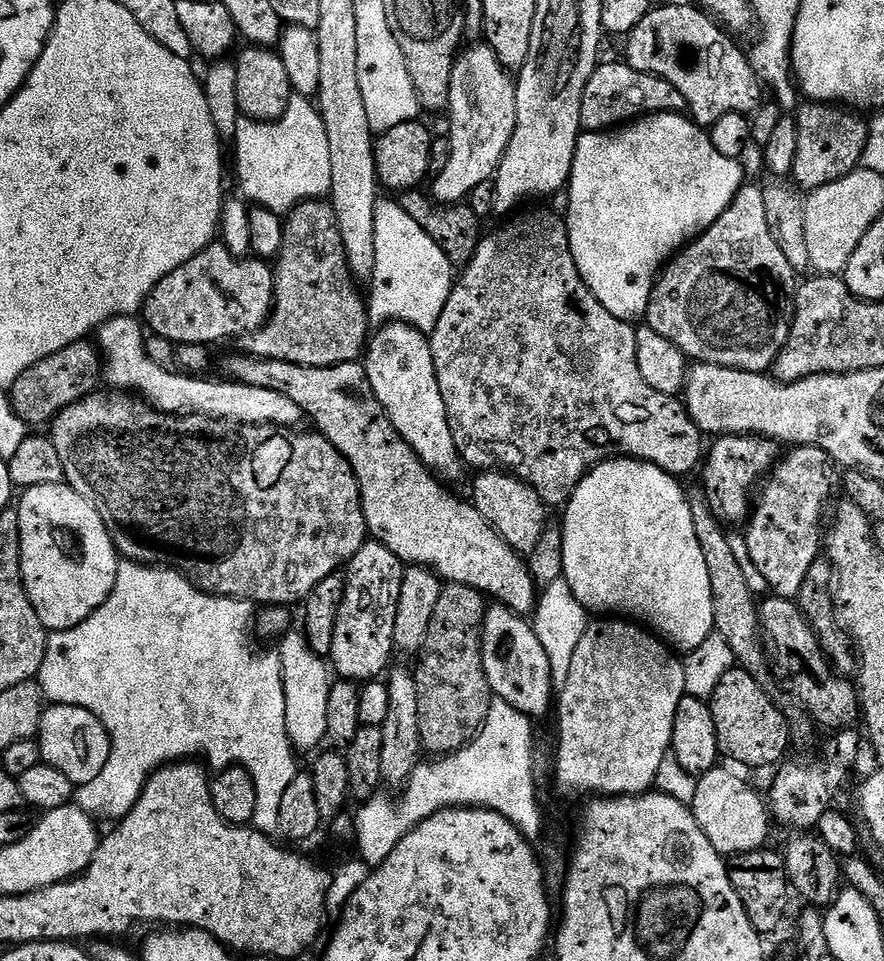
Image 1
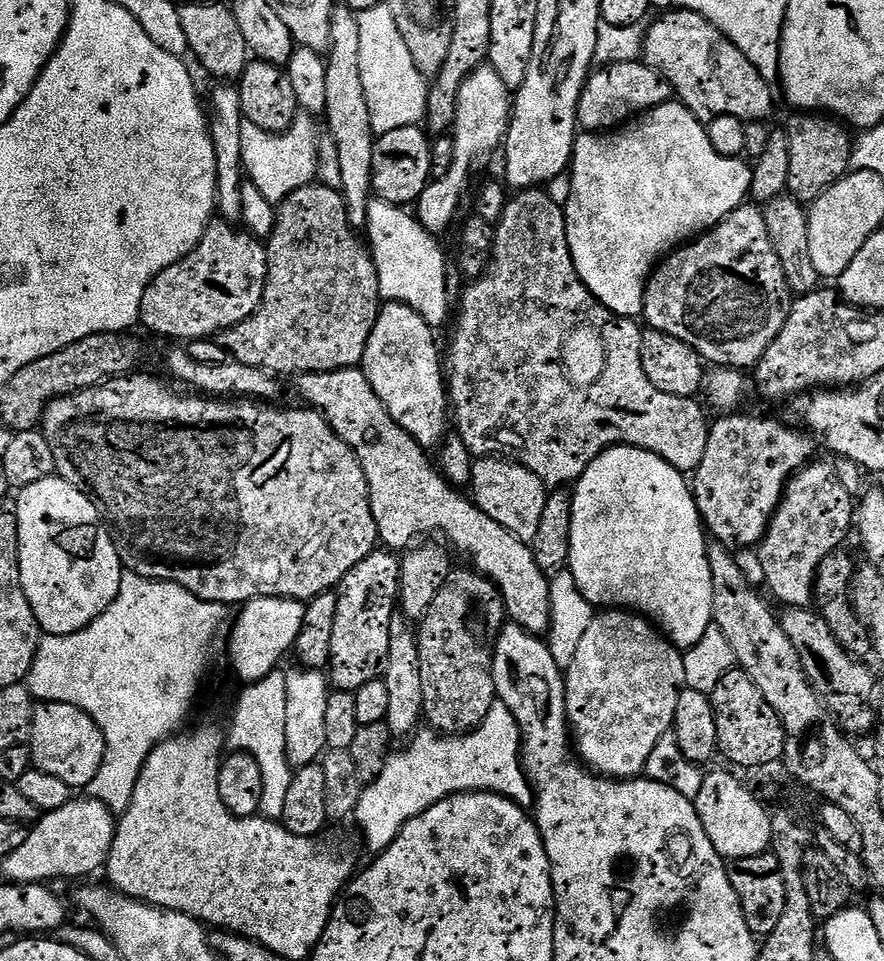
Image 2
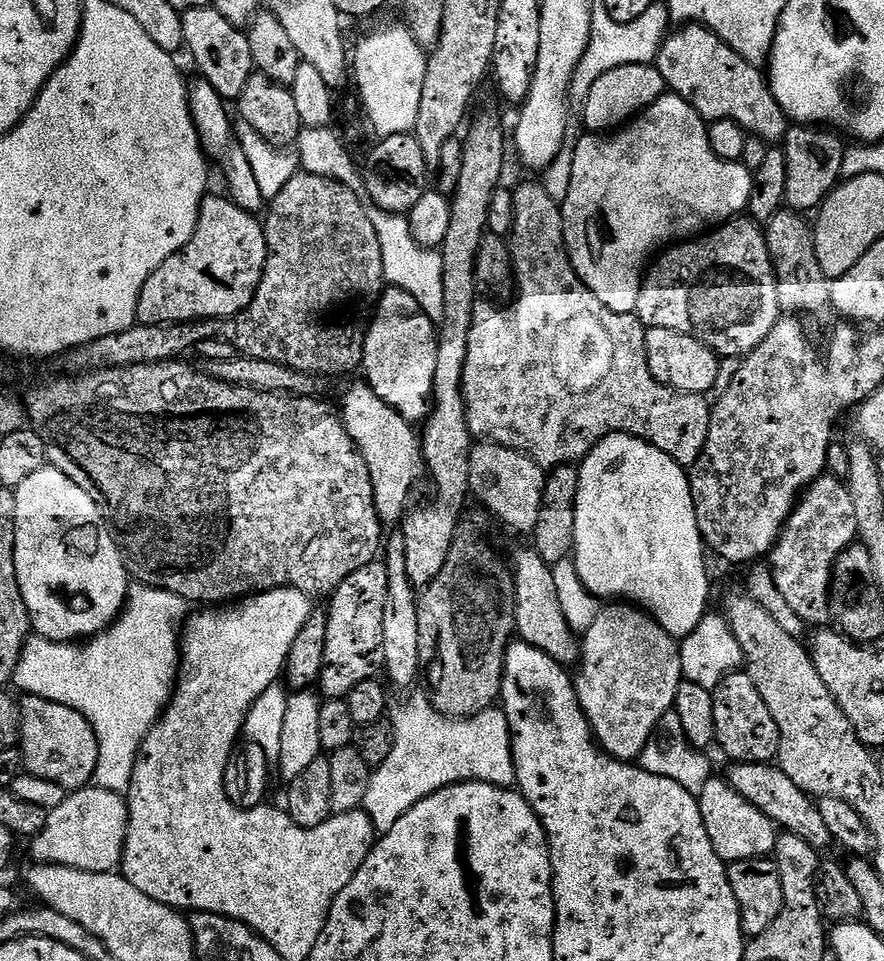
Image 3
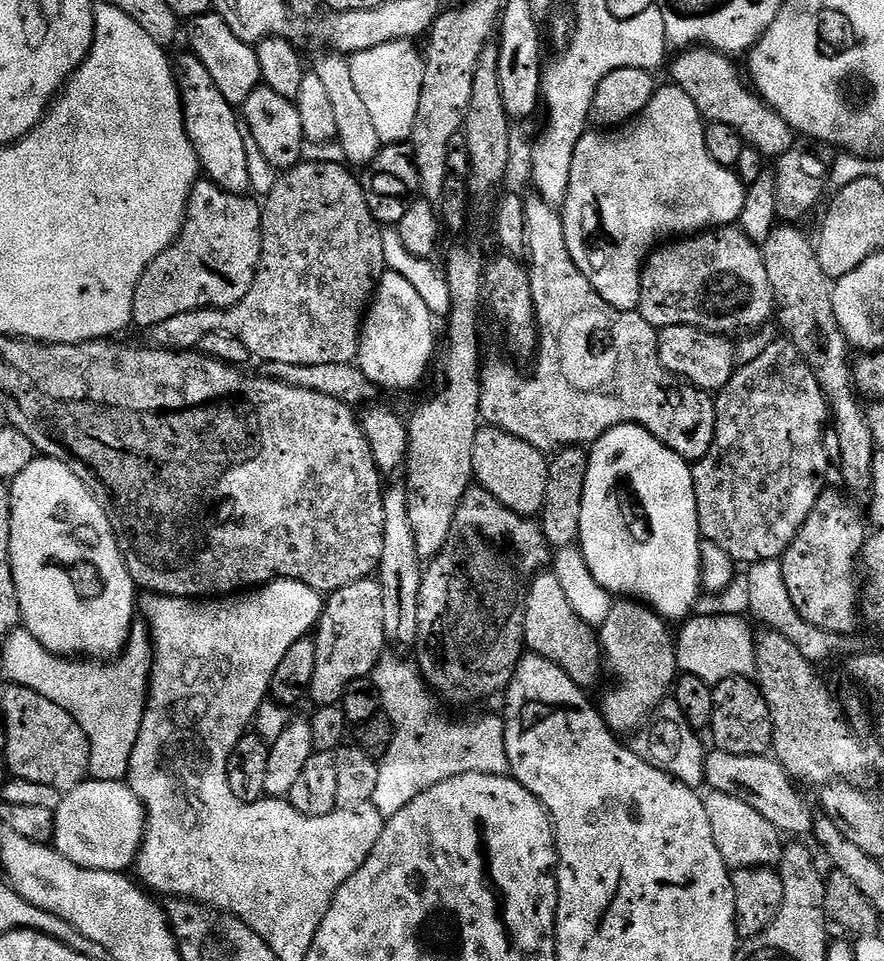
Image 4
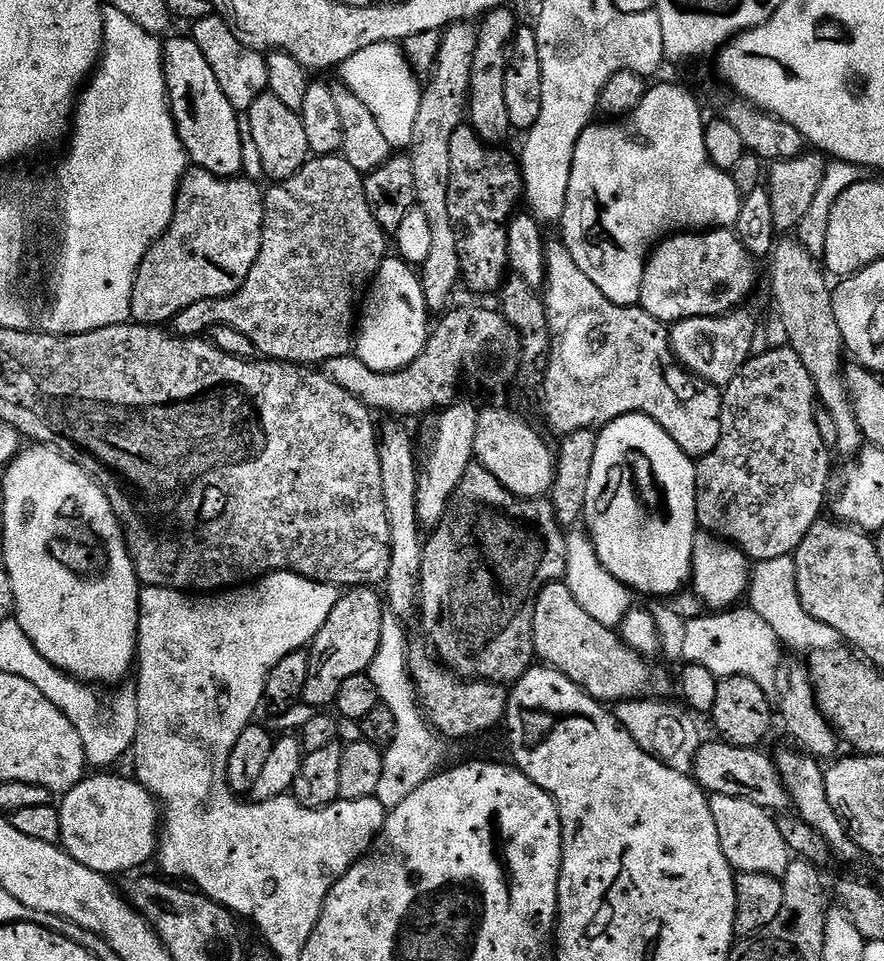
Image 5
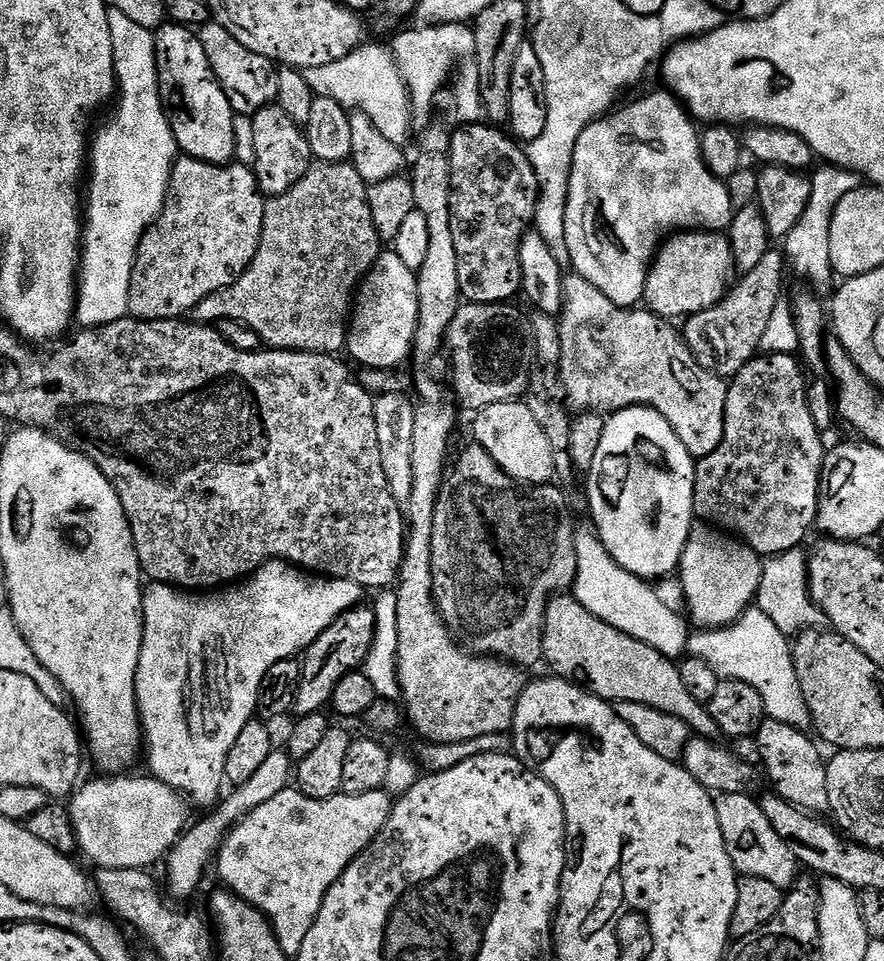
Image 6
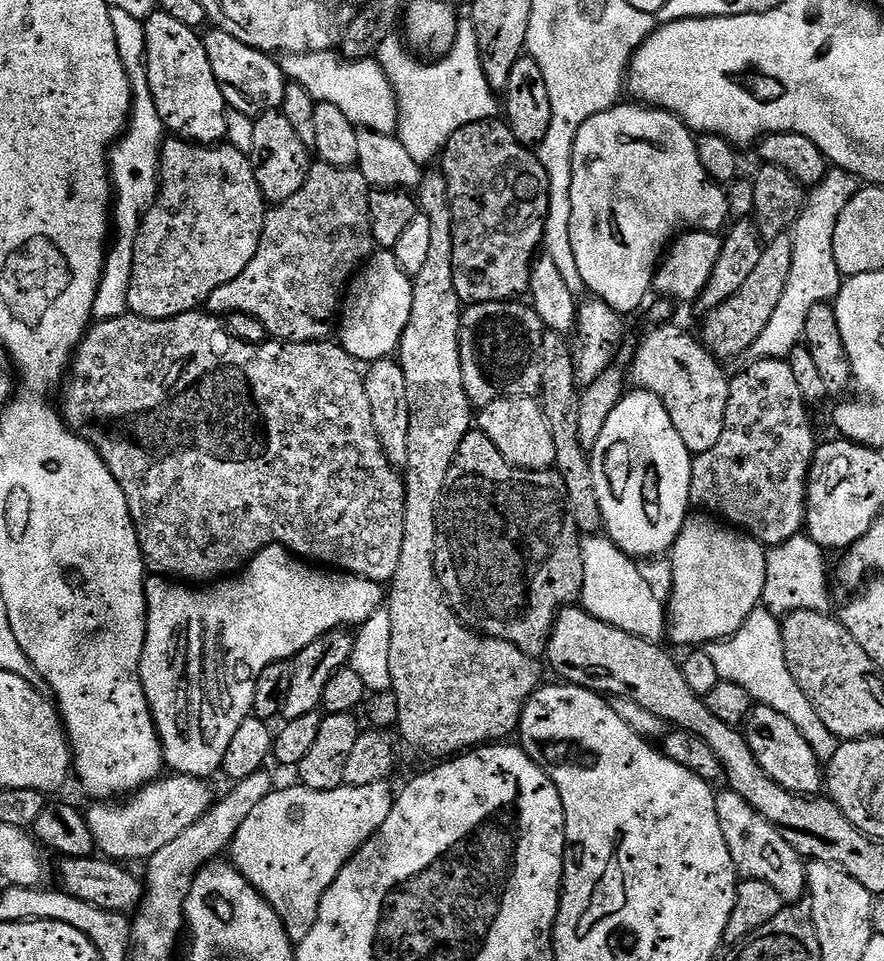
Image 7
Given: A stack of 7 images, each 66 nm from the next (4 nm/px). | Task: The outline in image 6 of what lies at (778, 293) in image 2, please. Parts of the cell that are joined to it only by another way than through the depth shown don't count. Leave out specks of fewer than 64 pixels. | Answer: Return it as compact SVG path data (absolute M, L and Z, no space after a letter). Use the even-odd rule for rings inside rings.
M681 232L660 245L648 270L643 303L657 316L687 318L724 299L733 276L732 247L724 232Z

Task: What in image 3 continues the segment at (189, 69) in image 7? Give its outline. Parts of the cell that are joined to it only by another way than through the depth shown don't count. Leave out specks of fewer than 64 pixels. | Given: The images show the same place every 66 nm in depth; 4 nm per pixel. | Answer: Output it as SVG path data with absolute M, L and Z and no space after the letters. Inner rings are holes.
M196 78L193 84L191 81L187 85L186 97L189 100L190 114L193 116L192 125L197 128L197 133L200 135L204 155L209 161L217 160L221 170L224 171L229 199L252 215L261 213L265 209L266 201L261 187L258 186L258 178L254 178L254 170L250 170L250 158L246 158L244 147L240 145L237 133L234 131L234 124L232 128L232 120L228 117L229 105L218 94L218 90L214 90L214 86L210 86L210 82L206 82L203 78Z

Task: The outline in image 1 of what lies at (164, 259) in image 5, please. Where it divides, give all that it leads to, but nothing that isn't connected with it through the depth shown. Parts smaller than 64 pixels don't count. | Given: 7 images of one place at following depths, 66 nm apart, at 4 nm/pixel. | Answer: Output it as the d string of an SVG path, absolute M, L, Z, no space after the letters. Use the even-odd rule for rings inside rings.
M213 242L197 256L190 258L190 262L178 266L174 274L166 274L166 278L162 278L162 282L154 286L152 293L144 300L142 320L150 329L151 335L166 338L174 345L216 346L219 340L235 341L249 332L258 331L271 316L275 299L276 277L273 269L263 259L240 259L235 257L223 242Z

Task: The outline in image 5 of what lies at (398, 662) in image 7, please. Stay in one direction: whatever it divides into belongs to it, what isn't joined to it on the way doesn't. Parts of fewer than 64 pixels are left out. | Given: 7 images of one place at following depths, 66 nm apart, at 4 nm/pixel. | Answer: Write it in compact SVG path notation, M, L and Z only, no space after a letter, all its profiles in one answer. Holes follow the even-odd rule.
M468 22L451 24L449 28L443 29L436 65L432 67L427 77L428 84L426 80L420 93L418 118L414 118L412 131L410 159L414 166L416 203L430 222L431 235L430 254L419 269L418 275L424 287L428 307L436 314L443 313L449 307L448 299L451 298L456 284L458 288L462 280L458 242L454 238L454 226L450 222L448 205L450 138L454 138L454 130L461 128L466 120L476 34L477 29ZM416 647L409 651L408 672L416 684L416 699L421 710L441 737L450 736L454 740L460 740L466 736L476 736L505 719L509 693L505 685L491 680L465 680L449 672L439 659L425 652Z

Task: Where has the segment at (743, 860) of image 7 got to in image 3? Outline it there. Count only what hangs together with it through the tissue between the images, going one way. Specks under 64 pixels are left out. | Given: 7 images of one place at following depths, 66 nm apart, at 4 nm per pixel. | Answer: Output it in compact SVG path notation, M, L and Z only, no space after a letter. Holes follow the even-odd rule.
M727 779L708 780L706 786L702 786L698 799L706 834L710 834L710 846L714 846L720 860L749 860L759 856L771 857L775 853L778 835L776 825L770 818L766 818L766 814L762 814L762 810L736 793Z

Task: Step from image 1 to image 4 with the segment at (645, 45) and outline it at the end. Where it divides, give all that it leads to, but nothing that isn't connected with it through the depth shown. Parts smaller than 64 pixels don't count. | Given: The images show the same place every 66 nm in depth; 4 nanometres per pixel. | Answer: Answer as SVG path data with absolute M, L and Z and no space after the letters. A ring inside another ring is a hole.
M693 46L677 56L680 57L672 64L675 87L690 94L690 102L698 106L705 121L734 126L745 145L758 150L766 158L779 158L786 154L786 150L790 150L790 146L796 144L798 133L788 125L786 118L775 112L760 97L759 92L740 81L740 72L736 69L737 61L733 57L725 56L707 46Z

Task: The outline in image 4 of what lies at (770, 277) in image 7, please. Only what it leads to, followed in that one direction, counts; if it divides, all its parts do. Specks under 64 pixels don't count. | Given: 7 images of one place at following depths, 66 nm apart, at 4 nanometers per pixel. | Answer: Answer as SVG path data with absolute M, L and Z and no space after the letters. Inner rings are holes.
M689 324L666 326L658 332L658 358L673 377L683 378L706 393L718 394L728 385L738 367L736 348L732 344L735 343L729 337L715 336Z

